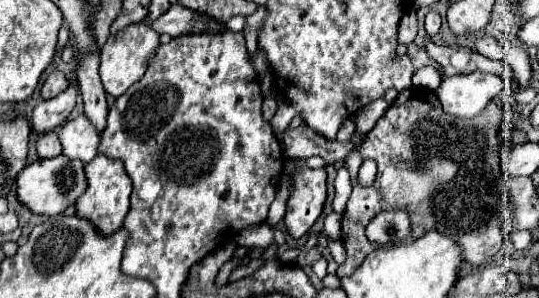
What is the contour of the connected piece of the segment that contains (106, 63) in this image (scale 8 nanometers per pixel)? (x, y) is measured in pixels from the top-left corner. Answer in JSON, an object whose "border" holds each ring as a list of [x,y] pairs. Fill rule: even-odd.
{"border":[[[144,21],[138,25],[130,25],[126,29],[122,29],[116,35],[110,35],[106,45],[102,47],[100,53],[100,81],[104,85],[104,91],[112,97],[120,97],[122,93],[126,93],[126,89],[130,85],[134,85],[146,71],[148,61],[154,57],[154,49],[158,47],[158,33],[152,31]]]}

